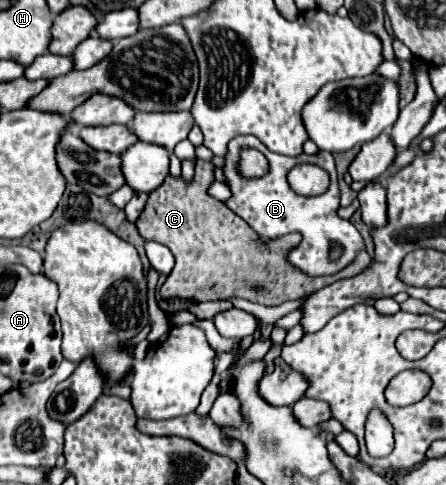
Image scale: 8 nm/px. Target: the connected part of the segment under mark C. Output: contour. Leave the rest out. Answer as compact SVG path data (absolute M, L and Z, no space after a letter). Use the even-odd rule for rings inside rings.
M196 161L196 175L190 183L184 183L182 177L166 177L160 189L152 191L144 211L140 213L136 227L146 241L158 241L166 245L174 257L176 265L166 277L160 295L162 297L182 297L190 301L216 301L228 297L242 297L260 305L280 305L284 301L302 299L308 293L314 293L332 281L340 281L364 271L370 265L370 255L360 251L356 259L342 271L334 275L310 277L296 269L288 261L288 253L300 245L300 235L290 233L278 237L278 241L260 241L254 229L236 213L232 213L222 201L208 195L212 183L214 165L210 161ZM200 199L202 199L202 241L200 241ZM260 285L260 291L254 287Z

